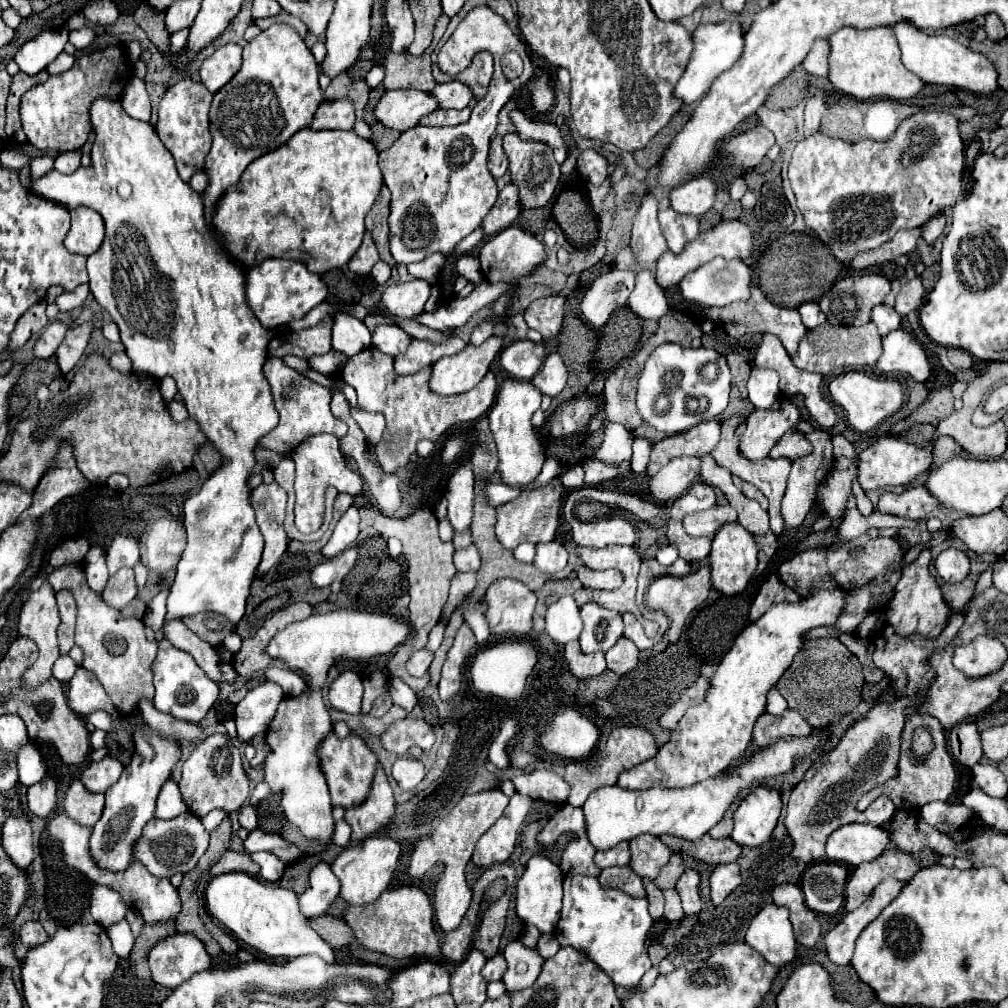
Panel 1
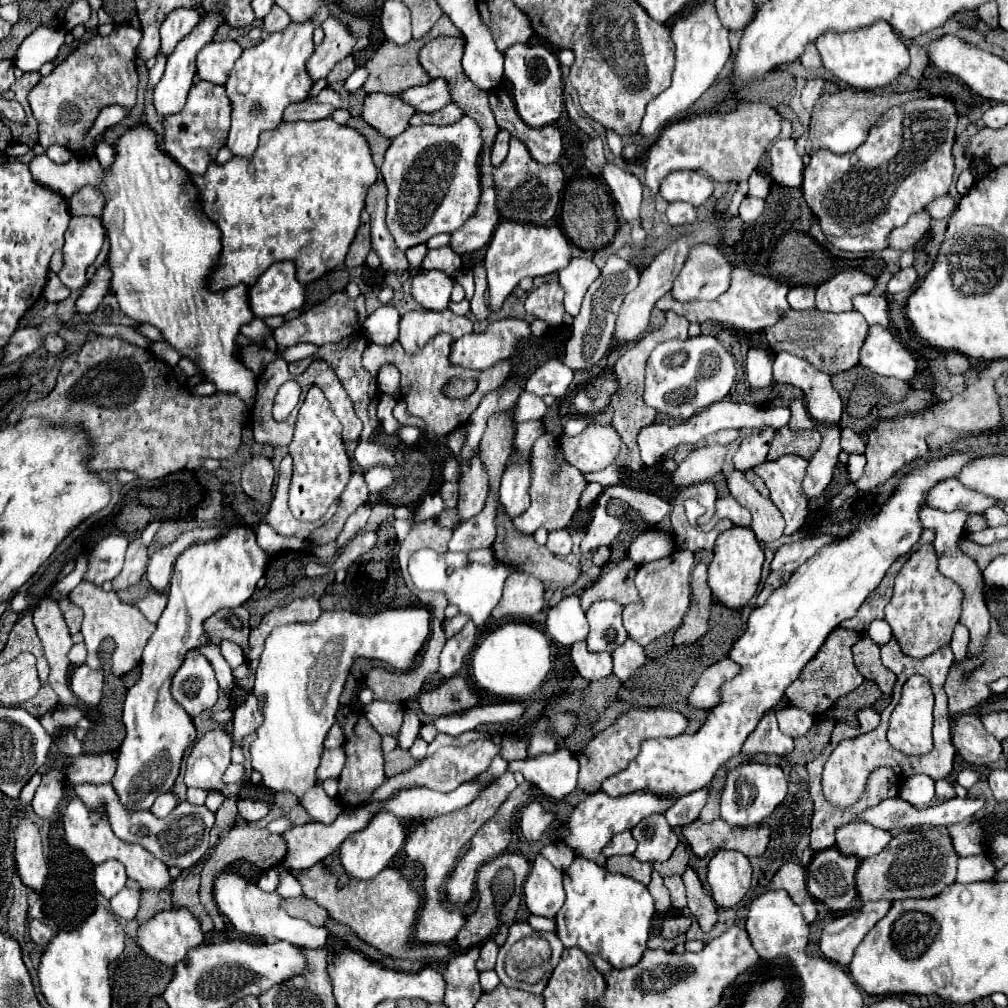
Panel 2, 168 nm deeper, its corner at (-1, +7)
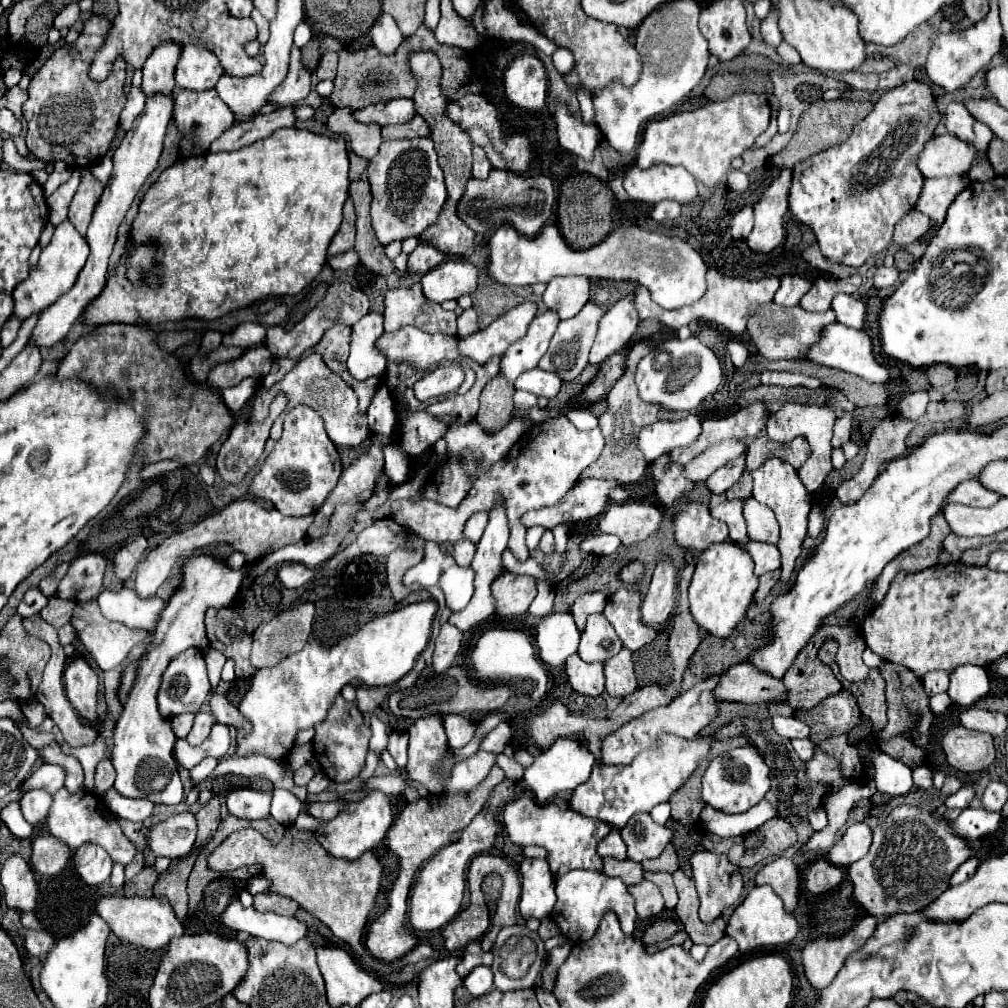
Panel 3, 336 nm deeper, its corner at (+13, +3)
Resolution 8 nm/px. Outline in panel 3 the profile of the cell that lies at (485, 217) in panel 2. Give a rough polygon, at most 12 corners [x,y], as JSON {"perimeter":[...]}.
{"perimeter":[[430,241],[420,243],[408,259],[410,273],[426,273],[446,259]]}

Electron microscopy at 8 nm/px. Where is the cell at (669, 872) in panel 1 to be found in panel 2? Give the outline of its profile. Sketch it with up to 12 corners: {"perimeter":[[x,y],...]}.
{"perimeter":[[684,843],[668,861],[654,865],[662,877],[682,875],[688,867]]}

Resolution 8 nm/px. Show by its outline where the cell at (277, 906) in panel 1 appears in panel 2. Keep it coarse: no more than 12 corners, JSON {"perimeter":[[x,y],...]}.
{"perimeter":[[232,871],[214,885],[240,933],[320,949],[326,927],[290,917],[276,891]]}

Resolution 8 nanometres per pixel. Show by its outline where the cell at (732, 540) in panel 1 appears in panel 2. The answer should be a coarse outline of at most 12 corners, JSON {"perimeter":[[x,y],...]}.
{"perimeter":[[750,529],[720,533],[712,597],[730,611],[758,591],[764,551]]}

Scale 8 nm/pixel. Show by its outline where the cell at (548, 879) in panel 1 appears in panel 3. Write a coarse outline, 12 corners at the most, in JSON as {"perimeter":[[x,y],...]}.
{"perimeter":[[544,859],[520,863],[520,915],[546,919],[556,903]]}

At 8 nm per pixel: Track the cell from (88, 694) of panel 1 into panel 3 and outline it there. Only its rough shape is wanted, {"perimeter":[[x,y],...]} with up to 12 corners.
{"perimeter":[[82,657],[66,665],[64,691],[96,721],[98,677]]}

